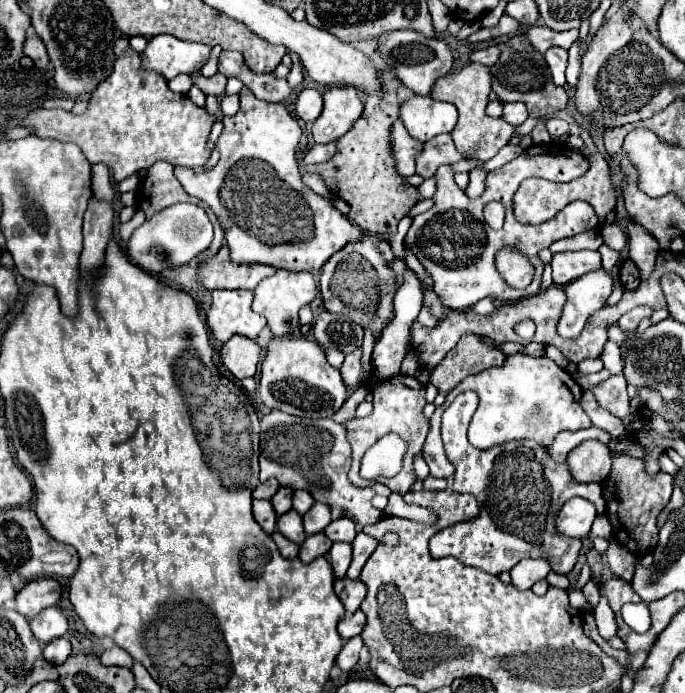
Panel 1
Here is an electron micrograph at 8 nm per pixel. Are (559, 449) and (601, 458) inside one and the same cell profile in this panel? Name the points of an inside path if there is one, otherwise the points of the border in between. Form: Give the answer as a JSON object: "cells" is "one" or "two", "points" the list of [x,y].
{"cells":"two","points":[[566,462],[568,455],[572,452],[572,449],[575,449],[578,445],[580,445],[580,443],[583,443],[584,441],[596,440],[607,444]]}

